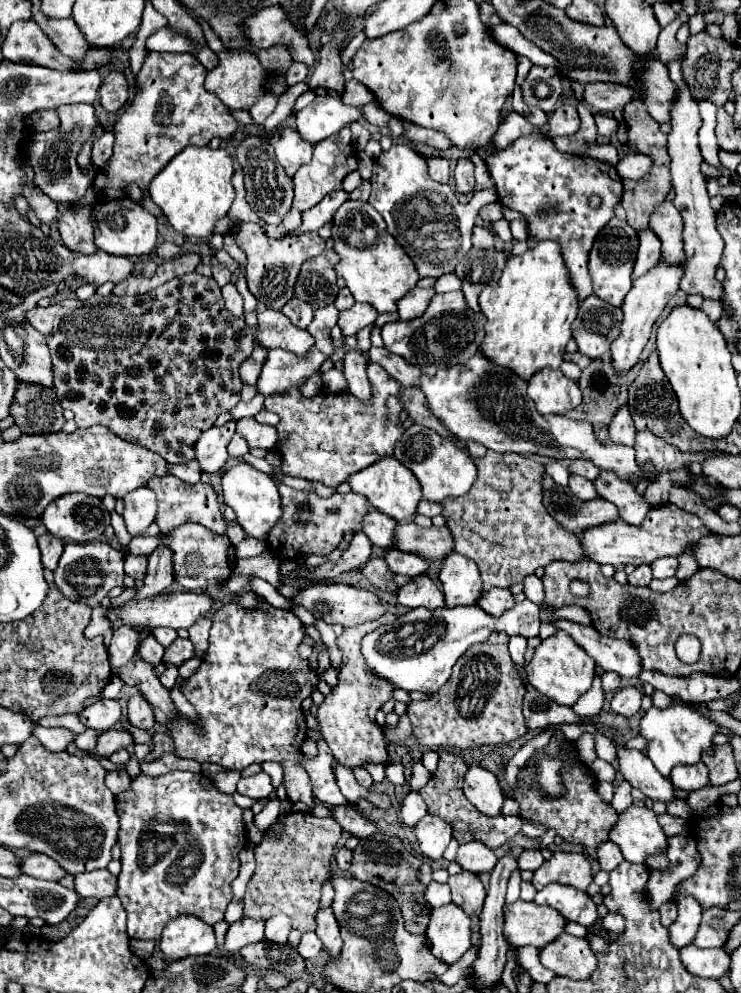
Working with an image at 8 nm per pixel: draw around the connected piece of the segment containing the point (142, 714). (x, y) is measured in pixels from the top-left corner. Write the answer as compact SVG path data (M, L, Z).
M136 689L134 695L128 701L128 721L138 729L152 729L154 727L154 713L152 705L146 701L146 697Z

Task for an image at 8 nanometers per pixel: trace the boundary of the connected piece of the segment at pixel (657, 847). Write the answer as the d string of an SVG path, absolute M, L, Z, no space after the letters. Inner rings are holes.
M632 805L624 811L616 827L612 827L610 839L630 863L646 863L650 855L668 851L668 837L658 825L654 811L648 807Z

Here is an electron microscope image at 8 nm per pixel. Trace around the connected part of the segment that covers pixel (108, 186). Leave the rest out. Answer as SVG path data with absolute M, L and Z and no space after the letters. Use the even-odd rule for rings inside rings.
M150 51L136 77L142 93L122 113L114 125L114 155L94 179L100 203L124 197L124 187L136 183L146 189L168 161L188 145L208 145L212 137L228 139L236 133L238 121L222 105L216 93L204 89L206 71L190 53L156 53Z

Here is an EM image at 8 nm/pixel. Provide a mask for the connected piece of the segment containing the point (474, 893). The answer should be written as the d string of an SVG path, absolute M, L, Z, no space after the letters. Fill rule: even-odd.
M462 871L458 875L452 875L448 879L448 885L452 889L452 901L460 907L466 907L468 915L474 915L476 929L478 929L478 915L480 915L484 897L486 897L484 885L478 879L478 875L470 873L470 871Z

